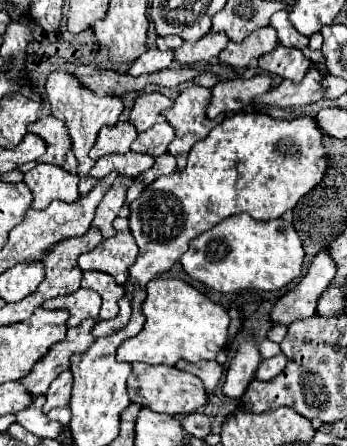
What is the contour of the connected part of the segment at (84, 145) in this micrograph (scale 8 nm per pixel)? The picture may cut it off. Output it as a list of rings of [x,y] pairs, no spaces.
[[[69,63],[65,69],[55,69],[49,73],[47,77],[47,83],[45,83],[45,89],[47,89],[47,101],[51,105],[51,113],[53,117],[61,119],[67,129],[69,129],[69,135],[71,135],[71,141],[73,141],[73,153],[79,161],[79,167],[77,167],[77,175],[81,177],[79,179],[79,193],[85,195],[89,193],[89,189],[97,183],[91,175],[89,175],[89,169],[95,165],[95,161],[89,157],[89,149],[93,147],[95,139],[97,139],[97,133],[101,131],[103,125],[115,125],[119,121],[119,115],[123,111],[123,101],[121,97],[117,95],[97,95],[95,91],[87,89],[73,73],[73,69],[77,67],[79,63]]]

